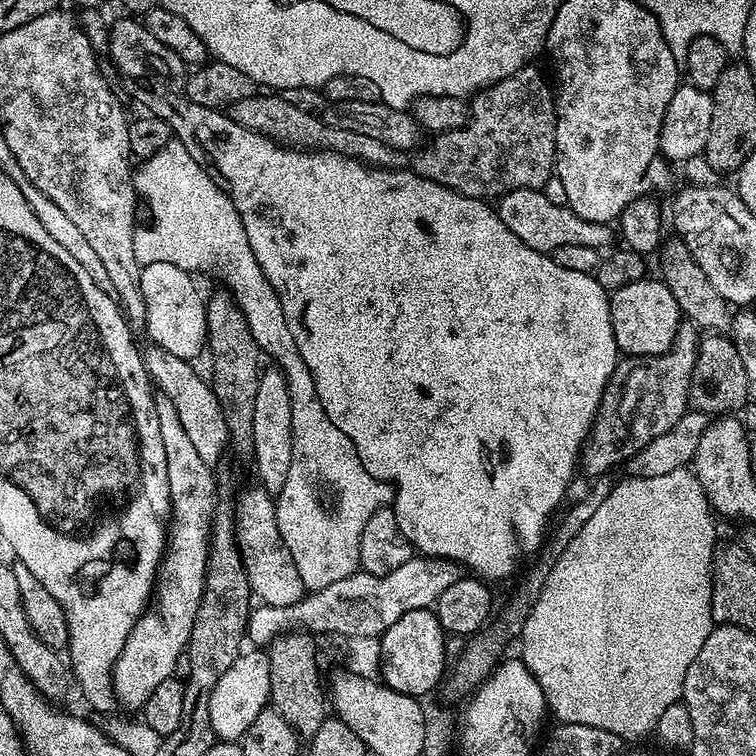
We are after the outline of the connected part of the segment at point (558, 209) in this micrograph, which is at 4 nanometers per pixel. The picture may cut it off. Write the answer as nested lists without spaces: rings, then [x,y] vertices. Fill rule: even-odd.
[[[535,188],[510,190],[499,197],[498,214],[506,222],[510,234],[518,234],[526,246],[539,252],[552,253],[558,246],[590,246],[601,250],[607,249],[612,240],[612,232],[607,223],[584,221],[565,204],[555,204],[544,197],[543,191]]]

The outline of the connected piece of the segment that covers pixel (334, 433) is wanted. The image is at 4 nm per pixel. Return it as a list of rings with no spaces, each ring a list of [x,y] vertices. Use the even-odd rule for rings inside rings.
[[[169,142],[162,150],[158,150],[154,155],[147,157],[143,161],[144,165],[139,165],[136,177],[136,191],[148,203],[148,212],[152,215],[152,225],[148,229],[141,231],[134,238],[134,258],[143,266],[150,262],[170,262],[174,266],[178,266],[182,270],[199,274],[199,272],[213,272],[223,280],[223,287],[231,292],[232,297],[236,300],[236,305],[242,310],[242,314],[246,318],[246,322],[250,326],[250,330],[254,334],[254,342],[258,342],[261,353],[265,357],[273,356],[275,363],[282,369],[288,389],[290,390],[290,426],[292,427],[292,461],[290,462],[290,474],[286,476],[286,486],[282,488],[279,494],[275,497],[276,501],[276,521],[278,522],[278,530],[282,542],[286,546],[286,550],[290,554],[290,558],[294,558],[294,564],[298,566],[298,572],[304,582],[305,589],[315,590],[330,586],[330,582],[338,582],[341,578],[350,578],[350,574],[354,574],[360,568],[360,539],[362,538],[362,529],[366,527],[366,521],[370,519],[370,514],[374,514],[374,510],[391,505],[394,499],[394,489],[391,484],[379,480],[378,477],[371,472],[362,462],[362,458],[358,458],[358,450],[354,450],[354,442],[350,442],[350,438],[346,438],[346,434],[342,430],[338,430],[338,426],[334,426],[334,422],[330,422],[330,418],[326,418],[326,410],[322,410],[322,402],[318,398],[318,386],[314,386],[314,374],[310,374],[310,366],[306,366],[306,362],[302,362],[302,354],[298,354],[298,346],[294,342],[294,334],[290,334],[290,326],[286,326],[286,314],[282,314],[282,302],[278,298],[278,294],[274,290],[274,286],[270,286],[270,282],[266,278],[266,274],[262,274],[262,266],[258,266],[258,258],[254,258],[254,250],[250,250],[250,242],[246,238],[246,230],[242,226],[242,218],[238,214],[238,210],[234,210],[234,202],[228,197],[227,192],[222,191],[210,178],[210,174],[206,174],[203,164],[189,160],[186,146],[182,146],[179,142]]]

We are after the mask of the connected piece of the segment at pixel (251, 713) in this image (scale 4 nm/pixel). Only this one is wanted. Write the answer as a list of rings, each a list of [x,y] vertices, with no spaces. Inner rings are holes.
[[[241,651],[234,666],[230,666],[230,670],[226,670],[226,674],[222,674],[222,678],[218,678],[218,686],[214,686],[214,694],[210,694],[210,724],[214,726],[217,737],[224,742],[236,742],[244,737],[246,730],[250,730],[250,726],[254,726],[254,718],[258,718],[258,714],[262,714],[265,708],[269,707],[272,699],[270,662],[267,651],[248,651]]]

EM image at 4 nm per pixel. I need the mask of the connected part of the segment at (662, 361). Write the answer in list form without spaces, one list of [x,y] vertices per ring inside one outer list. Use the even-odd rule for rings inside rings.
[[[684,322],[681,323],[680,329],[676,331],[676,337],[670,346],[670,350],[666,350],[657,356],[629,356],[617,363],[600,399],[600,405],[592,423],[590,439],[584,445],[582,472],[585,472],[588,478],[611,473],[613,471],[611,468],[616,468],[619,464],[621,467],[634,454],[638,454],[638,450],[642,450],[642,446],[654,442],[654,438],[658,438],[658,434],[666,434],[670,431],[674,422],[678,422],[678,418],[682,418],[682,414],[689,411],[688,391],[692,385],[696,351],[701,339],[701,333],[696,327]]]

